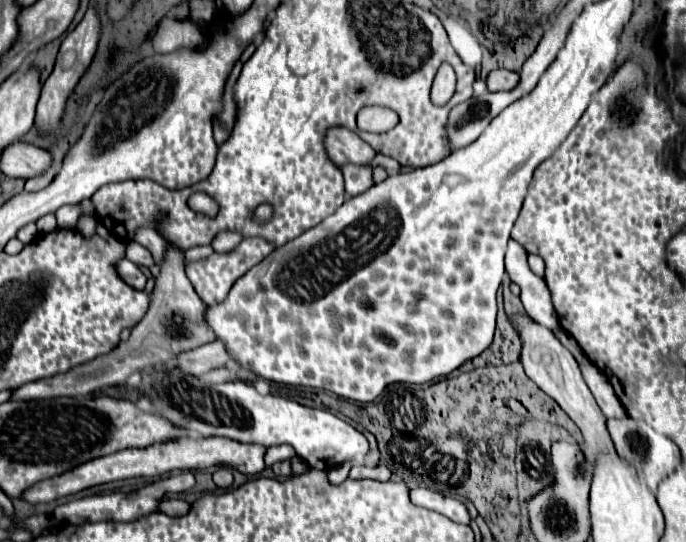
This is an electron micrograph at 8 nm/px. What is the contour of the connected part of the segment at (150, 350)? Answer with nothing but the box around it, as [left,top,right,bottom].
[9,247,213,401]

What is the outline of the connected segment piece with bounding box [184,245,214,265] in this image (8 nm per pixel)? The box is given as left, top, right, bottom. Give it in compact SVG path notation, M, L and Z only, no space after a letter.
M211 245L197 246L185 252L184 265L190 261L204 259L213 254L214 250Z

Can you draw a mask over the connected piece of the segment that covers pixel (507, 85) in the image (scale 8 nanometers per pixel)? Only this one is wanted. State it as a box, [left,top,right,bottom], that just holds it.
[487,69,519,91]

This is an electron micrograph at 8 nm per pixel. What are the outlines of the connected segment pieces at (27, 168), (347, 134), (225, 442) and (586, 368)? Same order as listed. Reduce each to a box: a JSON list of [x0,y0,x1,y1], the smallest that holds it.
[[1,143,53,179],[325,129,375,165],[23,437,265,503],[580,363,625,417]]

